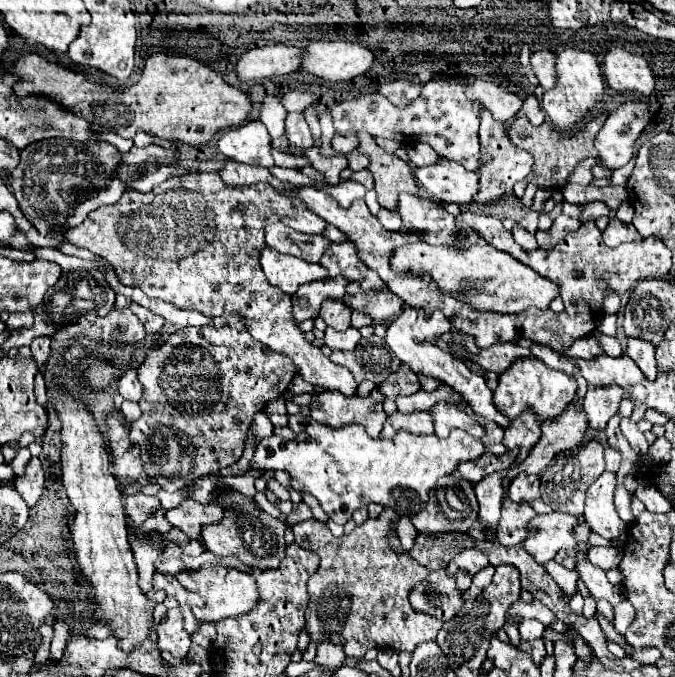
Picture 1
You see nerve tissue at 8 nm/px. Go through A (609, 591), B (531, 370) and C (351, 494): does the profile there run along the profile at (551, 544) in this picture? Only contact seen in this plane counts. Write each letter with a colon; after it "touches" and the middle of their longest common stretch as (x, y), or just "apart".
A: touches (574, 536)
B: apart
C: apart

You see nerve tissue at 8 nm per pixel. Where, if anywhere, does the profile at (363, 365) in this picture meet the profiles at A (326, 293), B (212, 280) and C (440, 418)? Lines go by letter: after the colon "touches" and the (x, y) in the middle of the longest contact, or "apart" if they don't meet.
A: apart
B: touches (345, 367)
C: apart

